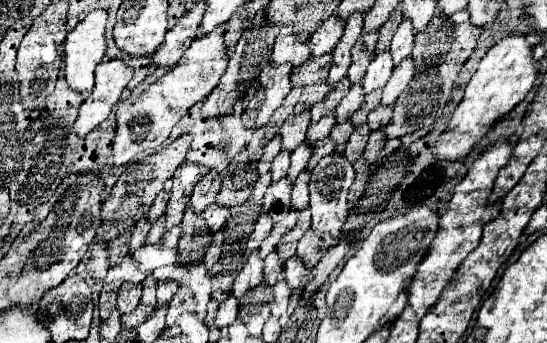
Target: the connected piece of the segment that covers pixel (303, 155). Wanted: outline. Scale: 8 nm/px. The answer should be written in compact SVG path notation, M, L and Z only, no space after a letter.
M307 140L301 142L299 148L295 148L295 150L291 152L291 168L289 168L289 172L287 172L287 178L289 178L291 182L299 176L299 172L305 170L311 152L313 152L313 144L309 144Z

